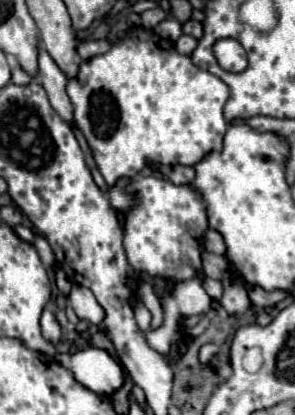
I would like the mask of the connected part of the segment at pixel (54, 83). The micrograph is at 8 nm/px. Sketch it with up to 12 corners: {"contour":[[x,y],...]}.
{"contour":[[39,43],[39,83],[49,103],[67,123],[73,105],[67,77]]}

